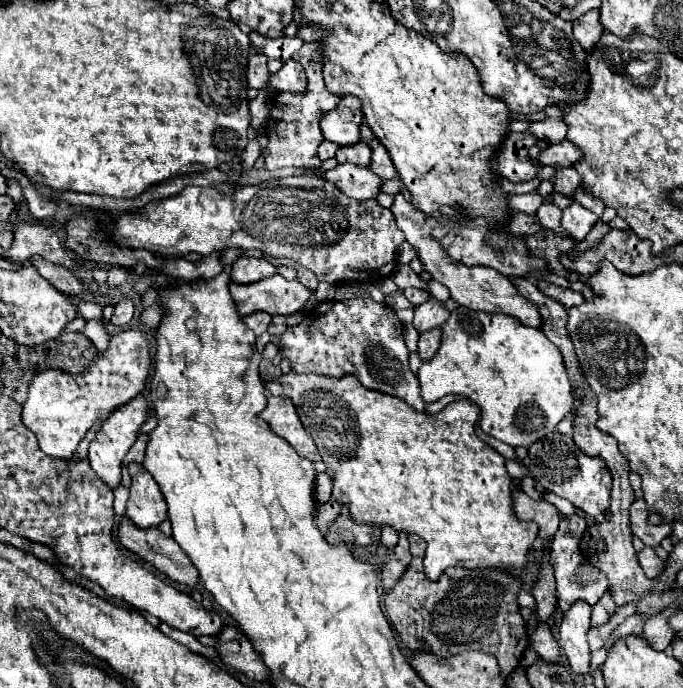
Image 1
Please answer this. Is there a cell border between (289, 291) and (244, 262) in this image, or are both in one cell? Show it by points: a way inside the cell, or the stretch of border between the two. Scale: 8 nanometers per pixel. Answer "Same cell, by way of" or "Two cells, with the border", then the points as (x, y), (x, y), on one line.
Two cells, with the border (232, 281), (238, 282), (239, 284), (252, 284), (253, 282), (260, 282), (265, 278), (270, 278), (271, 276), (274, 276), (277, 273)

